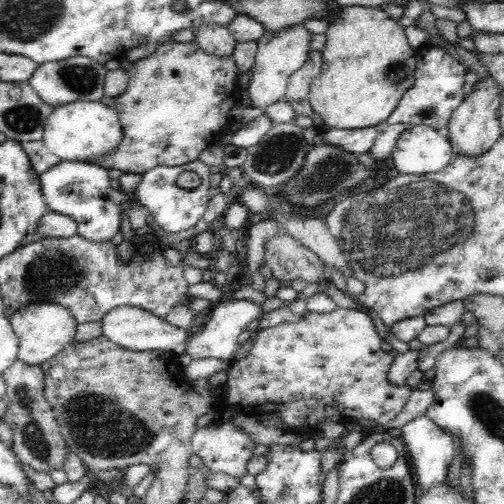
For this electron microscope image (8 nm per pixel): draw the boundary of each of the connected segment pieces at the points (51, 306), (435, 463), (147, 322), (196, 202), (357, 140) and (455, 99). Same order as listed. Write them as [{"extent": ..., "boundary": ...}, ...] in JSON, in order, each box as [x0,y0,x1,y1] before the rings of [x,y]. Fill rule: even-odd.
[{"extent":[9,300,77,366],"boundary":[[[51,300],[22,304],[9,318],[11,327],[19,340],[16,360],[30,366],[41,366],[56,356],[69,342],[75,339],[77,322],[74,314],[63,304]]]},{"extent":[400,414,457,491],"boundary":[[[418,414],[409,419],[404,426],[401,426],[400,436],[412,461],[412,470],[416,474],[418,491],[424,491],[424,488],[429,486],[430,483],[437,482],[448,474],[454,449],[457,448],[457,441],[452,434],[442,430],[426,414]]]},{"extent":[103,306,191,356],"boundary":[[[130,306],[116,308],[103,318],[103,335],[125,349],[133,351],[164,350],[168,353],[177,353],[180,356],[185,352],[185,344],[191,336],[190,330],[182,330],[172,326],[166,319],[160,318],[146,310]]]},{"extent":[136,160,211,233],"boundary":[[[200,160],[190,162],[184,166],[156,166],[142,174],[142,182],[140,182],[136,194],[138,194],[138,200],[144,206],[144,210],[150,212],[154,222],[164,232],[174,233],[180,232],[180,230],[188,230],[200,220],[204,210],[206,210],[208,201],[211,199],[208,195],[210,175],[210,168]],[[184,171],[192,171],[199,175],[201,184],[193,189],[178,187],[176,178]]]},{"extent":[318,125,380,155],"boundary":[[[380,125],[370,129],[344,130],[323,127],[318,129],[320,141],[326,141],[330,145],[336,145],[336,147],[344,149],[345,152],[356,155],[369,152],[378,132],[380,132]]]},{"extent":[387,46,468,133],"boundary":[[[423,46],[418,51],[414,85],[387,118],[388,124],[402,123],[432,126],[445,133],[451,114],[464,100],[464,75],[468,71],[444,50]]]}]

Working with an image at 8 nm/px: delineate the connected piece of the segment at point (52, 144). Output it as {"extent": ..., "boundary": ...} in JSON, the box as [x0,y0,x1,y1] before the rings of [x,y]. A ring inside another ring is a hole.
{"extent":[42,101,121,162],"boundary":[[[77,101],[58,106],[45,120],[42,141],[60,161],[92,162],[96,156],[112,152],[121,140],[121,124],[116,109],[102,102]]]}

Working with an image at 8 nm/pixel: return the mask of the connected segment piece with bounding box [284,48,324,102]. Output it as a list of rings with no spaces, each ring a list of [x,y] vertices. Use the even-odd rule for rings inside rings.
[[[312,48],[308,60],[300,70],[289,76],[285,99],[290,102],[300,102],[309,98],[312,82],[322,70],[322,52]]]

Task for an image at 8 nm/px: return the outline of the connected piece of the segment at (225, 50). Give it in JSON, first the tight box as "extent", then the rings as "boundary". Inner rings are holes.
{"extent":[194,23,237,56],"boundary":[[[200,23],[194,33],[202,51],[218,56],[231,56],[234,53],[237,41],[222,23]]]}

